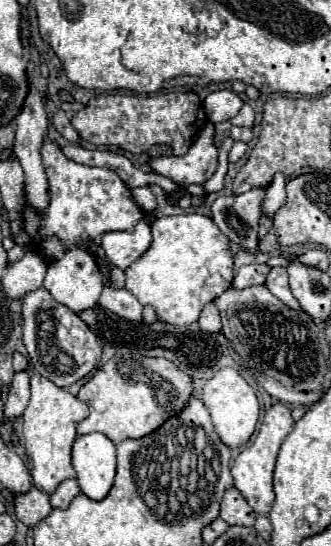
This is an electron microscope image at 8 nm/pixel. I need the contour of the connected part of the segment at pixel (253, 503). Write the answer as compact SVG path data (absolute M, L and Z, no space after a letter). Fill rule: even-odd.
M281 402L273 404L271 408L265 410L259 434L253 438L253 442L245 450L241 450L241 454L237 456L237 460L231 466L231 474L233 474L237 490L243 494L247 504L257 514L269 514L269 510L271 510L271 506L275 502L275 494L273 494L273 468L275 468L279 446L285 440L285 436L291 432L291 428L293 428L293 418L291 418L289 406L281 404Z

